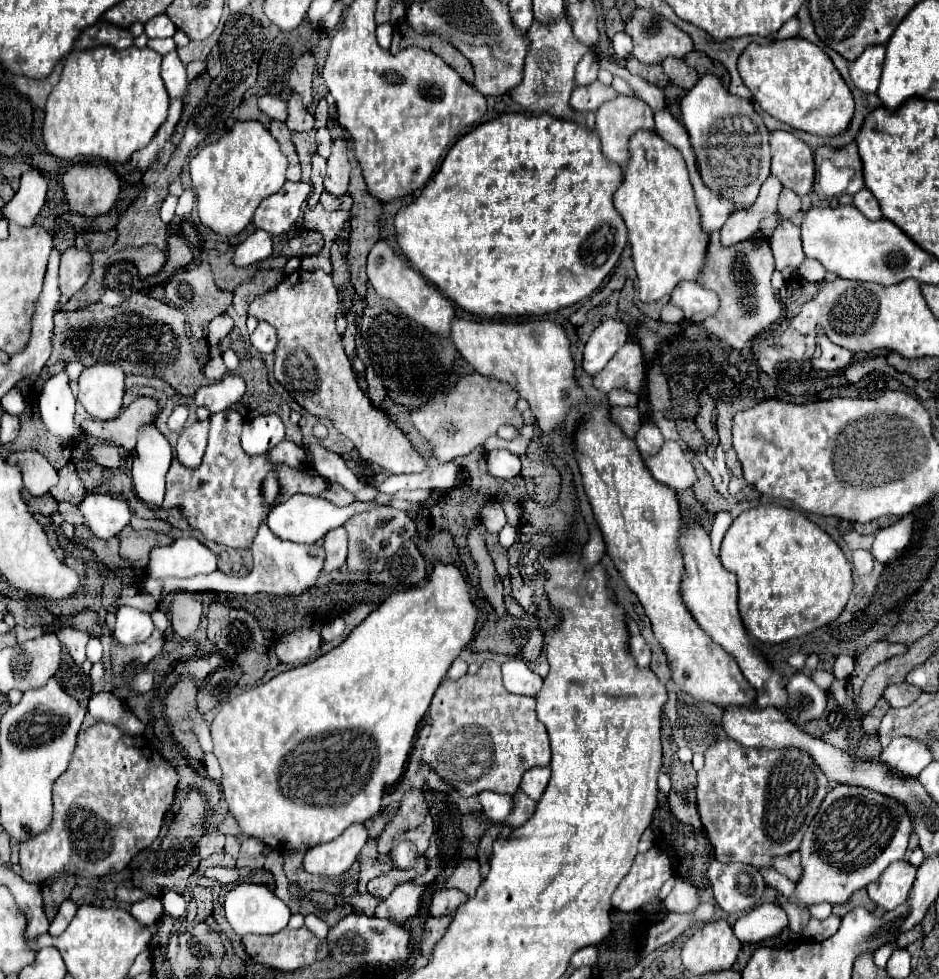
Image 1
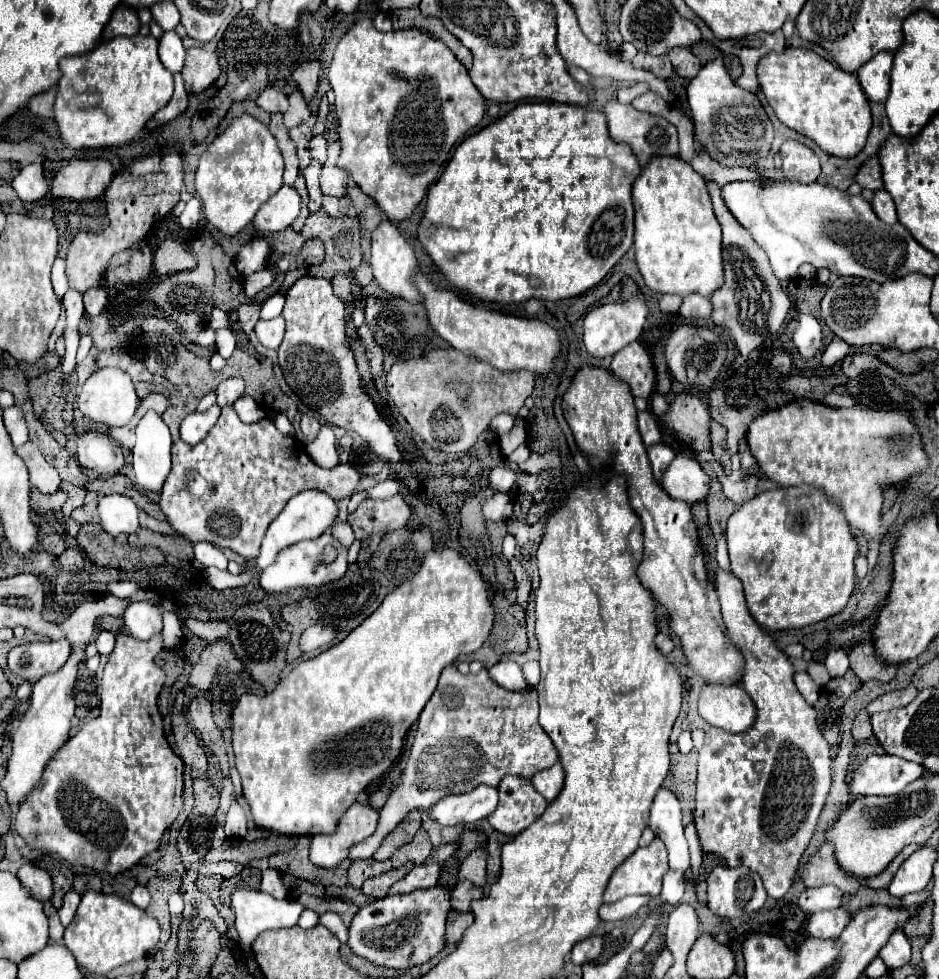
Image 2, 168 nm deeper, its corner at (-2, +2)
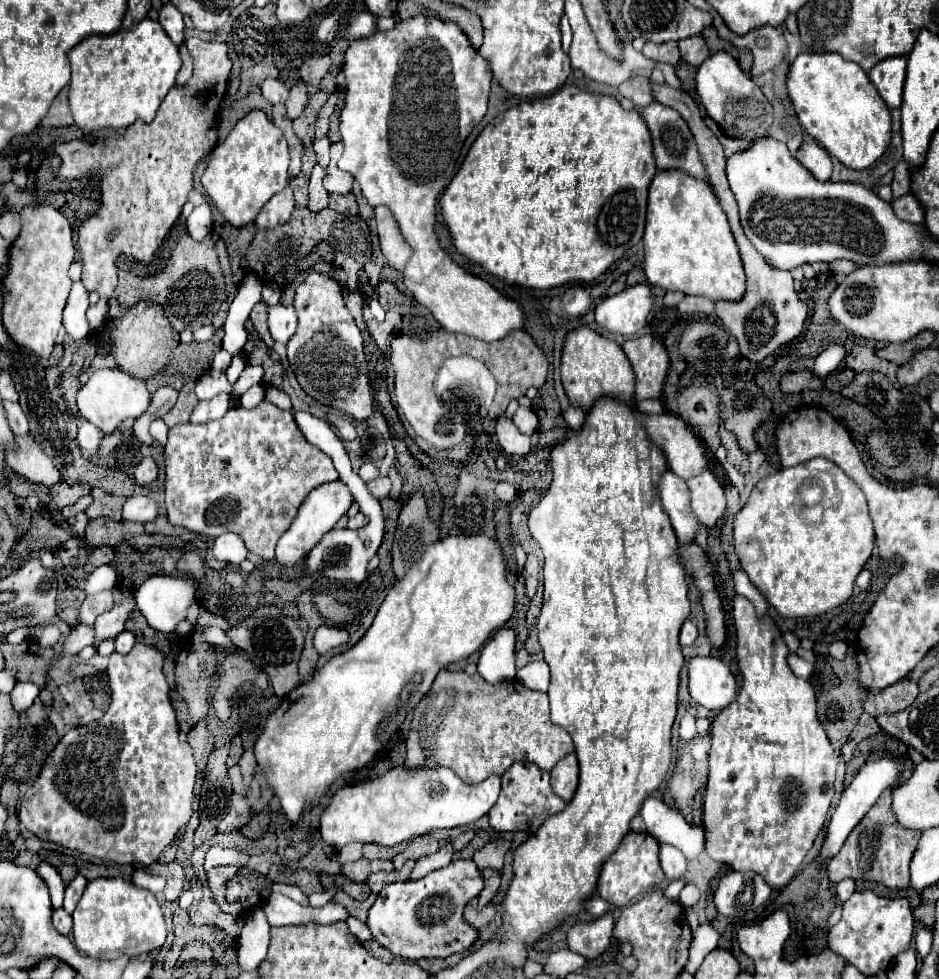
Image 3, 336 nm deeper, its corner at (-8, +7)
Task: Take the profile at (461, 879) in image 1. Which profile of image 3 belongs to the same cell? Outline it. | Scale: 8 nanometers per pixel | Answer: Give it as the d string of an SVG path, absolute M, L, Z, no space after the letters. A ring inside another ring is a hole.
M500 839L500 841L490 841L488 845L484 845L480 851L474 853L474 863L478 865L478 869L496 869L500 871L504 865L504 855L510 849L510 841L508 839Z

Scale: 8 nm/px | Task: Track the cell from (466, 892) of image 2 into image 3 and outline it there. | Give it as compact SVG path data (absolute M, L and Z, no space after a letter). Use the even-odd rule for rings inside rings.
M484 869L482 871L482 875L484 875L484 879L486 879L486 887L482 889L482 893L480 893L480 897L478 897L478 901L482 903L482 907L486 905L486 903L490 903L492 901L492 897L498 893L498 889L500 889L500 871L494 871L494 869Z

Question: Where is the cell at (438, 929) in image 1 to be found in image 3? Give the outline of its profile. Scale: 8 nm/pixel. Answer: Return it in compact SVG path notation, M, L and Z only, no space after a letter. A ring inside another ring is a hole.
M472 899L468 905L466 905L466 911L464 911L464 917L470 925L474 925L476 929L482 929L486 927L494 917L496 917L496 909L492 903L488 903L484 909L478 909L478 899Z

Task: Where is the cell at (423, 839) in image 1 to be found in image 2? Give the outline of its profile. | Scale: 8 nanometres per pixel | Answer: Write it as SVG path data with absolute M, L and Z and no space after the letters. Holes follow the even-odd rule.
M420 828L414 836L414 840L410 844L404 846L404 854L408 860L412 860L414 864L424 864L426 858L430 856L432 852L432 842L430 842L430 836L424 828Z

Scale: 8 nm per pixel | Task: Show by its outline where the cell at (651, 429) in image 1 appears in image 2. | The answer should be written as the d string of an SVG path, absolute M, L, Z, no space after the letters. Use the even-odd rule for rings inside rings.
M650 444L646 448L646 452L648 452L648 458L650 458L654 478L660 480L660 476L664 474L664 468L668 468L668 464L674 458L674 450L668 444Z

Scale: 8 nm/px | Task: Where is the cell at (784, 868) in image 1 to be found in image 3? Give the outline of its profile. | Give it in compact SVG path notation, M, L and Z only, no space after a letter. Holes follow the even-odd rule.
M888 749L870 753L866 761L874 761L878 757L898 759L902 763L902 771L898 775L898 783L894 783L892 787L886 787L882 791L882 795L878 797L876 805L870 807L866 817L848 835L848 839L846 839L844 847L840 849L840 853L830 861L826 871L828 871L828 879L830 879L832 885L842 881L842 879L846 879L846 877L852 877L852 879L864 879L864 881L882 881L886 887L896 887L896 889L910 887L910 861L914 857L914 851L916 851L916 845L918 845L922 833L898 825L898 821L894 819L890 797L892 797L892 791L898 785L902 785L904 781L910 779L910 775L914 773L916 765L908 757L896 755L896 753L888 751Z

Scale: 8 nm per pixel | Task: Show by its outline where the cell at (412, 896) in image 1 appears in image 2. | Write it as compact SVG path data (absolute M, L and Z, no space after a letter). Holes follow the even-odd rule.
M440 864L414 866L406 878L402 878L394 886L390 886L388 894L410 894L416 890L428 890L436 884L438 874L440 874Z

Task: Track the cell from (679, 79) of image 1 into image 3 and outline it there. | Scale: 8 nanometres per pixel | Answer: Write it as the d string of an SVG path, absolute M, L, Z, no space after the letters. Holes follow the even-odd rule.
M694 35L694 37L686 37L680 41L680 53L684 57L684 61L688 61L690 65L698 67L702 65L702 61L710 55L706 41L702 39L702 35Z

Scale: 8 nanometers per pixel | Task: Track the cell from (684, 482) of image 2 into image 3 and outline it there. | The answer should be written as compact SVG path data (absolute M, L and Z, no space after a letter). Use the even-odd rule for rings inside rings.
M710 471L690 479L688 487L692 493L694 513L698 515L704 527L712 529L720 519L724 519L724 513L726 513L724 487L718 483L718 479Z

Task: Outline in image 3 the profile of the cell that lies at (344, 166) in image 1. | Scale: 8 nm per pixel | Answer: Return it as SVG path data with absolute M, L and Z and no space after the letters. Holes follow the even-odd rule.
M332 143L330 147L330 165L326 167L326 177L324 177L324 187L328 193L338 193L346 195L352 191L352 181L354 177L342 169L338 169L338 159L342 155L342 143Z

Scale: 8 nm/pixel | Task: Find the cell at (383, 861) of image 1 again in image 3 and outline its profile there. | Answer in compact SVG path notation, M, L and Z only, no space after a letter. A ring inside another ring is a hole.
M358 859L358 861L354 861L354 863L342 865L342 871L340 871L340 873L342 873L344 877L352 879L352 881L362 881L362 883L364 883L364 881L370 877L370 873L380 871L380 869L392 871L394 867L392 867L390 861L366 861L366 859Z

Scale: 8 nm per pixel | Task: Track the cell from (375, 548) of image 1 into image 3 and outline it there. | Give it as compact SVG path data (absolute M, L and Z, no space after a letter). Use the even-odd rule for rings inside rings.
M380 475L378 479L370 481L368 487L370 487L370 491L374 493L374 497L378 497L378 499L390 495L390 479L388 479L388 475Z

